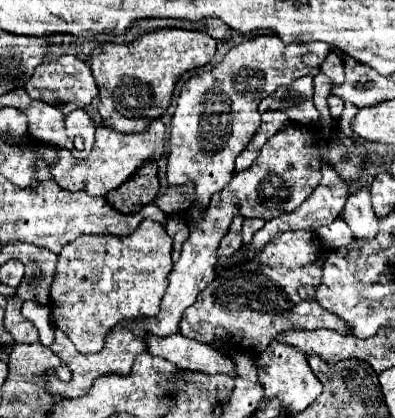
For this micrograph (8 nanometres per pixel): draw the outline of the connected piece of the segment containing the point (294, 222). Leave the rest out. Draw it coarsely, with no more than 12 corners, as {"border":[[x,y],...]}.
{"border":[[330,165],[292,213],[268,221],[252,239],[262,249],[284,231],[316,231],[340,217],[348,185]]}

